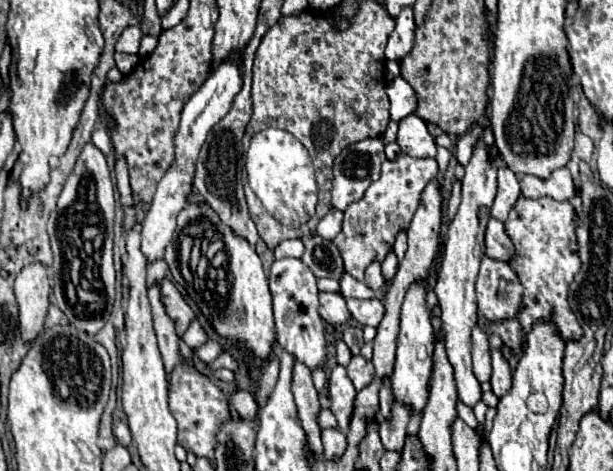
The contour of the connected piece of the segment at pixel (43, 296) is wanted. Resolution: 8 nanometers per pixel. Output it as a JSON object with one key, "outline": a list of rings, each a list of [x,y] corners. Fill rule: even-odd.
{"outline":[[[42,263],[26,265],[16,277],[14,293],[20,305],[20,325],[24,329],[24,339],[34,339],[44,327],[50,305],[48,267]]]}

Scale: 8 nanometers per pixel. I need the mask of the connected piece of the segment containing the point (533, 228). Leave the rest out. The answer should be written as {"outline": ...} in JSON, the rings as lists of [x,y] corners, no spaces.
{"outline":[[[524,199],[512,207],[506,223],[508,235],[516,247],[516,259],[512,259],[510,267],[516,271],[522,287],[524,287],[524,309],[520,311],[520,325],[524,331],[530,331],[532,323],[538,319],[552,317],[560,335],[568,339],[580,339],[582,327],[572,315],[568,307],[568,287],[574,275],[580,271],[578,245],[574,235],[574,209],[570,203],[560,203],[554,199]]]}

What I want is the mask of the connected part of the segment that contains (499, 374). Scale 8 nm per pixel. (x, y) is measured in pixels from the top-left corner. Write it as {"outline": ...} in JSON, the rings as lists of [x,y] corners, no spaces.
{"outline":[[[492,347],[492,391],[496,397],[502,397],[506,395],[506,391],[510,389],[510,383],[512,383],[512,373],[510,373],[510,365],[508,365],[508,359],[502,355],[502,349],[498,347]]]}

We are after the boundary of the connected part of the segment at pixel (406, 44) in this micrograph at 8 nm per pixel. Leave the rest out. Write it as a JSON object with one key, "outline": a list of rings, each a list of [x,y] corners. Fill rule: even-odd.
{"outline":[[[404,7],[400,17],[396,19],[396,29],[392,31],[388,45],[386,45],[386,59],[392,61],[400,61],[414,45],[414,9],[412,7]]]}

